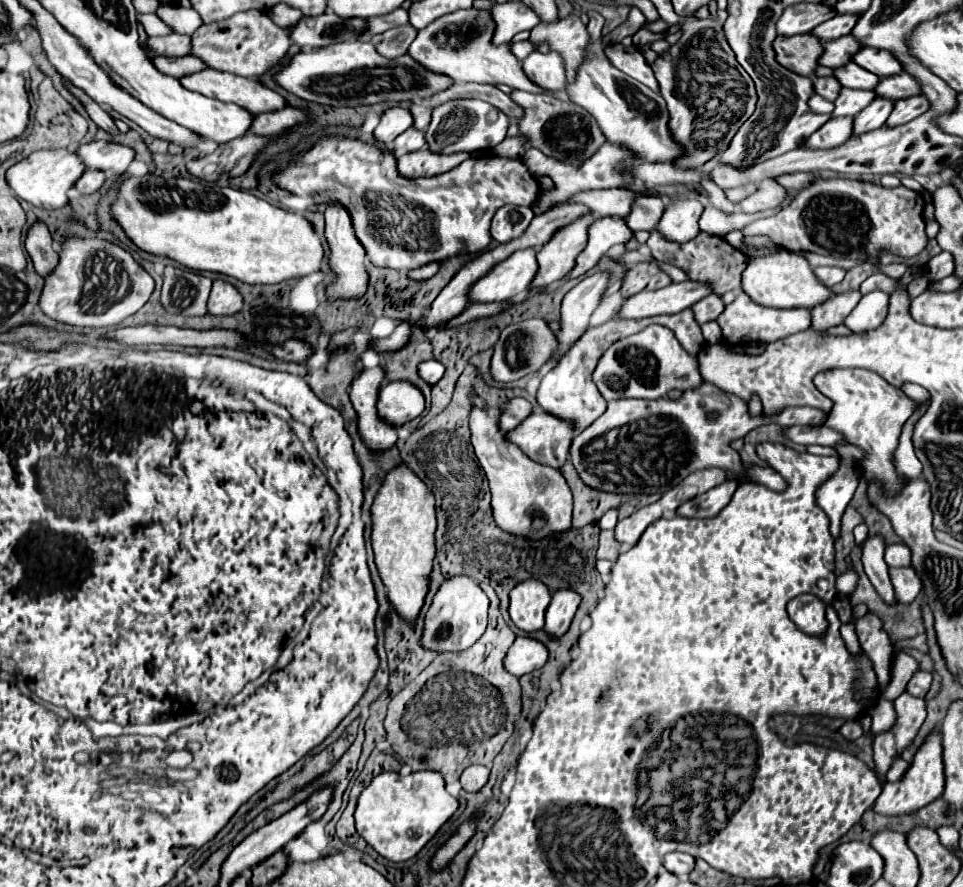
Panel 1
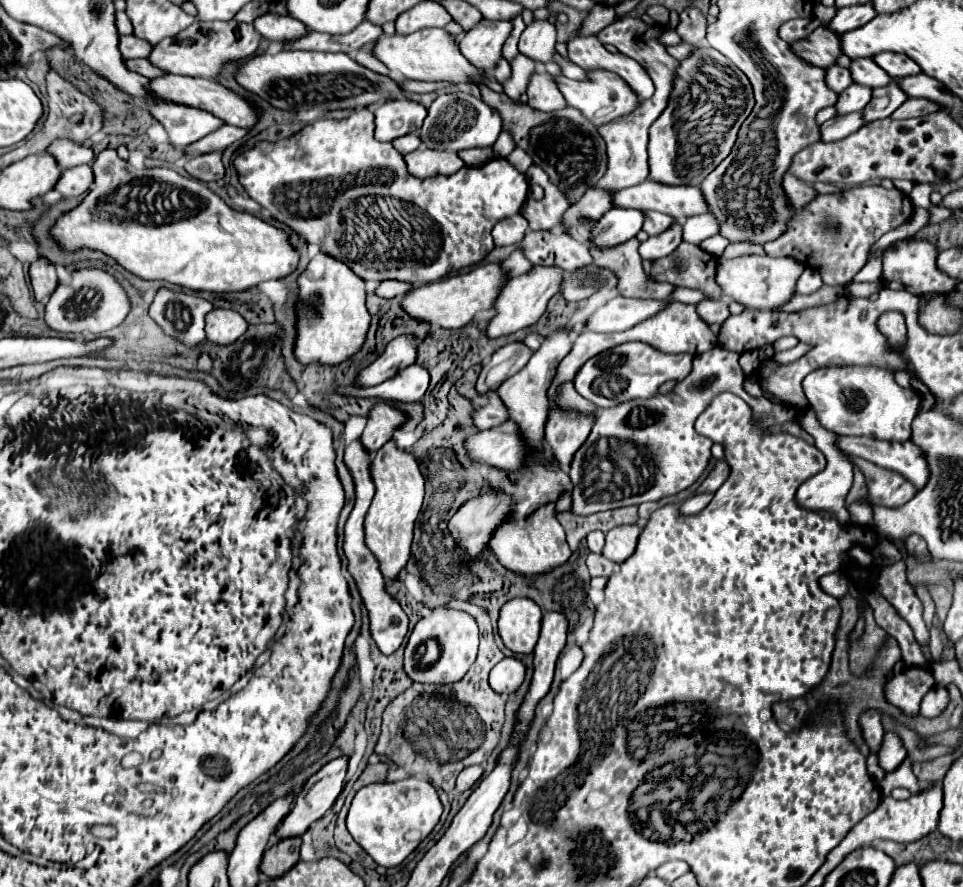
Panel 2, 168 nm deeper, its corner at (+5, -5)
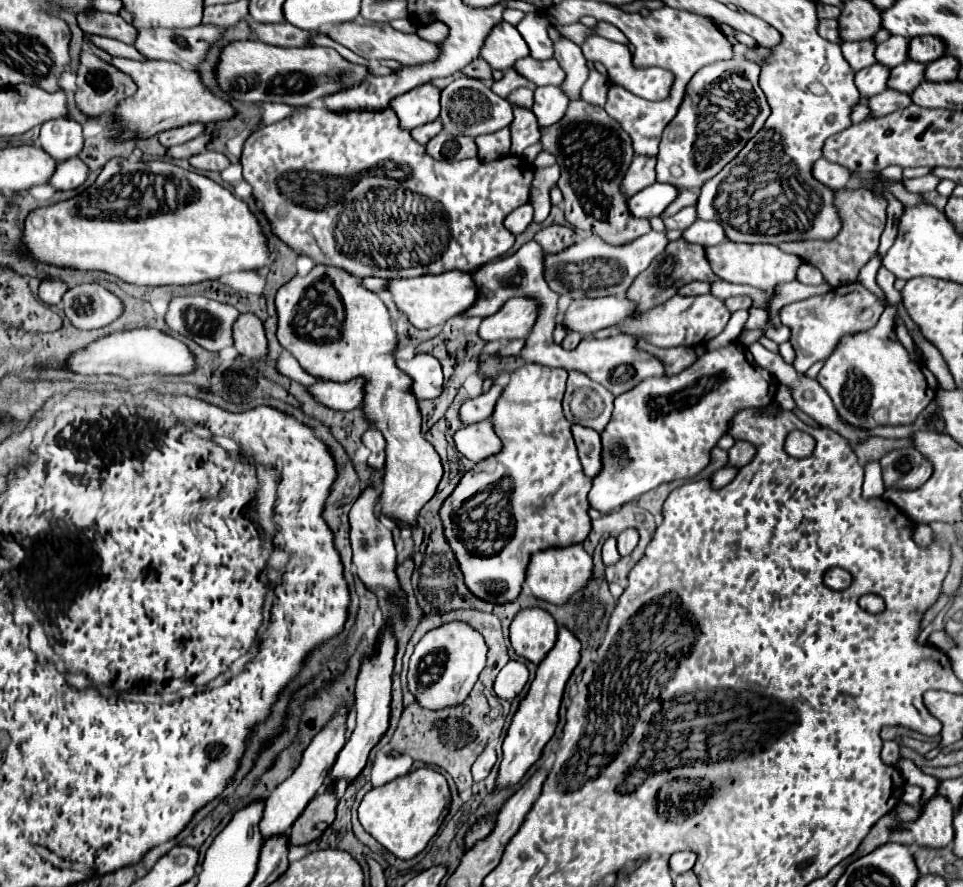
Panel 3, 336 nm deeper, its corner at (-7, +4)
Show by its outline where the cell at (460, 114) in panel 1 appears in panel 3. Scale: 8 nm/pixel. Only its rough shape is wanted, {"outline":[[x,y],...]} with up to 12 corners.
{"outline":[[480,80],[442,90],[444,132],[476,138],[508,126],[512,106]]}

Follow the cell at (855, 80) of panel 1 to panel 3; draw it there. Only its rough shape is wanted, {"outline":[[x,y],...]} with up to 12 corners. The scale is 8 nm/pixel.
{"outline":[[904,36],[878,44],[876,60],[894,68],[908,60]]}

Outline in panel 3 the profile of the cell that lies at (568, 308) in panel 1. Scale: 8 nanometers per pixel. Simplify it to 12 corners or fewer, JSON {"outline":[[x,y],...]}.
{"outline":[[524,364],[500,454],[440,508],[464,584],[514,602],[534,552],[582,544],[564,368]]}

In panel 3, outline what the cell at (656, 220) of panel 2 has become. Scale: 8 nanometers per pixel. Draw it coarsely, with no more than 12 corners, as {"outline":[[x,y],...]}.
{"outline":[[694,206],[682,208],[664,224],[668,230],[686,230],[696,220]]}

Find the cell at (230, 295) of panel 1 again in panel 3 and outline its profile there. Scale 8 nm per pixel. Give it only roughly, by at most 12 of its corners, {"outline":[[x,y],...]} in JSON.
{"outline":[[254,314],[234,324],[234,348],[248,360],[268,354],[264,326]]}

